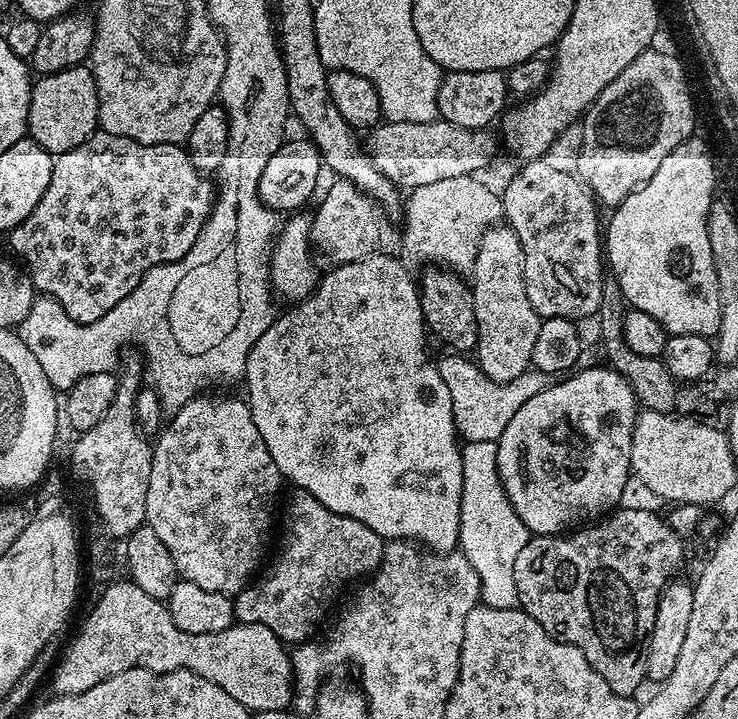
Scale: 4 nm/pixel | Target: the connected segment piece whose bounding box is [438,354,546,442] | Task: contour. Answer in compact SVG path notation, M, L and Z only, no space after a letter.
M444 354L438 360L442 374L442 382L446 382L446 390L450 390L450 403L454 406L454 422L457 433L467 442L490 442L500 439L502 430L510 423L510 418L534 398L546 386L543 372L529 370L508 384L499 384L487 376L475 359L464 354Z

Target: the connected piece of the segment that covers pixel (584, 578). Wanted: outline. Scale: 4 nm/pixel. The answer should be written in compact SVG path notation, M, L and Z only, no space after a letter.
M625 508L613 511L599 522L593 523L591 526L581 527L571 534L559 536L533 535L526 542L526 546L522 546L518 559L514 561L514 586L518 586L518 605L524 609L526 614L530 614L530 618L534 618L534 622L538 622L538 626L542 626L542 630L546 630L546 634L550 634L555 640L561 640L570 646L578 646L578 650L582 650L582 654L586 654L586 662L590 662L590 666L594 666L594 670L598 670L598 674L602 674L602 678L606 678L606 686L610 686L610 690L614 690L614 694L635 697L640 683L645 683L646 680L646 652L644 647L654 626L654 614L658 610L660 594L663 592L665 584L669 583L676 574L672 572L678 571L680 563L684 560L683 542L685 541L682 536L671 527L663 515L646 510L626 510Z

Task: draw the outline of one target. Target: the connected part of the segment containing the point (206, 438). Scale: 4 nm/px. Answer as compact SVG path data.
M208 394L197 395L185 402L177 412L171 413L170 419L163 425L162 431L159 433L161 436L154 440L150 486L146 486L144 519L152 527L154 534L158 534L158 538L162 538L166 550L170 550L170 558L174 558L174 566L179 579L194 582L194 586L202 586L202 590L235 594L257 575L258 569L261 567L260 559L263 558L264 551L268 548L268 539L272 536L272 515L275 512L277 515L278 512L282 477L278 466L274 466L274 458L270 458L270 450L266 450L266 442L262 442L262 434L258 434L258 426L254 426L252 411L248 409L247 403L243 399L215 400L212 396L204 395Z

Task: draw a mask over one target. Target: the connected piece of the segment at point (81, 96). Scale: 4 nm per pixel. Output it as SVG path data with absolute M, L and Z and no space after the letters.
M81 66L62 70L58 74L39 77L33 83L30 110L28 111L27 135L34 142L38 142L38 146L42 146L47 152L59 154L74 150L74 146L86 142L86 138L90 138L93 132L97 131L99 119L96 79L92 77L91 67Z

